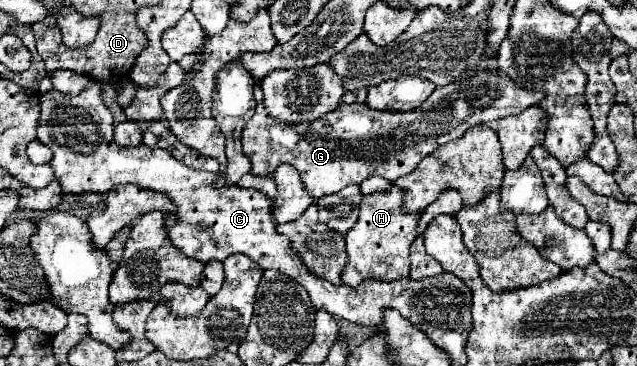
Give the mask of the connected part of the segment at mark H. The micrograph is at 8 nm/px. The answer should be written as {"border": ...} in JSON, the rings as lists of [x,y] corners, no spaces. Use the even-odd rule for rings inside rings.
{"border":[[[394,184],[388,192],[374,192],[362,198],[360,204],[360,216],[352,230],[346,234],[346,246],[348,246],[348,268],[354,268],[356,274],[360,274],[362,260],[368,260],[368,274],[376,274],[376,280],[396,280],[396,278],[408,278],[410,272],[410,244],[416,238],[416,226],[420,220],[420,214],[404,214],[402,212],[404,194]],[[372,258],[386,258],[380,262],[372,262]]]}

